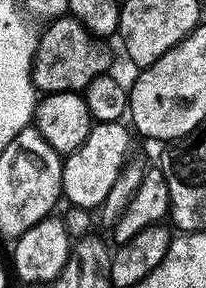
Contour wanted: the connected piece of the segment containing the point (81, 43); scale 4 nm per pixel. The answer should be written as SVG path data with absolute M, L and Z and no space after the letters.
M71 16L51 19L45 26L44 31L39 31L32 57L32 82L41 95L82 92L90 80L109 73L112 54L103 37L96 37Z

